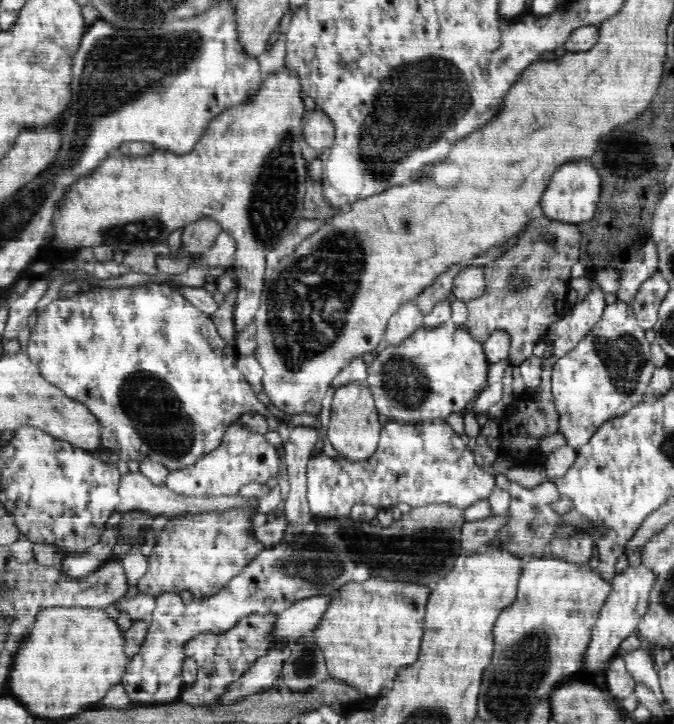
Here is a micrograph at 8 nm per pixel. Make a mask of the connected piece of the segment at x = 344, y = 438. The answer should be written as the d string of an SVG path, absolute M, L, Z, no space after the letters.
M362 380L339 386L332 397L327 437L335 450L353 460L365 460L378 448L381 425L370 387Z

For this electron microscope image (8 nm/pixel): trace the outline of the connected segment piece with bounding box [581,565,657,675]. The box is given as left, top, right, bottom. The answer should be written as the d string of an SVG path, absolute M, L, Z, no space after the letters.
M630 566L614 576L610 590L609 598L602 606L601 613L598 616L596 624L593 626L593 632L590 634L590 645L584 658L584 665L581 667L581 674L591 675L594 673L604 673L607 662L619 654L619 646L625 638L634 635L638 623L646 614L650 604L650 594L656 583L654 572L644 566Z

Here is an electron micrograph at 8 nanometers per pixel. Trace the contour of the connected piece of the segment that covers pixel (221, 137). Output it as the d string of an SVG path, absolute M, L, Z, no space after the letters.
M286 65L277 74L270 74L264 76L262 82L259 84L259 90L252 92L250 96L243 103L238 106L228 107L227 110L215 115L203 133L199 137L199 141L194 143L193 149L186 154L177 155L173 151L164 149L155 149L151 155L135 155L127 156L113 153L106 161L98 166L97 170L93 171L89 177L82 178L68 190L68 196L64 198L64 208L61 209L61 217L54 222L54 234L52 234L51 244L57 243L63 249L81 248L83 246L100 246L106 244L111 246L115 251L122 251L124 253L122 263L119 264L120 273L142 272L144 274L156 274L158 268L156 267L156 256L169 253L172 257L178 254L177 251L168 252L167 238L178 228L183 228L181 236L181 249L190 256L189 262L192 262L192 255L202 254L212 248L216 237L222 231L226 231L232 235L236 243L234 265L236 268L238 282L237 297L235 299L234 308L234 322L236 333L241 333L250 323L255 319L256 312L260 307L260 300L263 291L263 284L268 274L266 273L266 253L269 250L274 250L274 246L280 244L283 239L286 239L291 232L296 228L302 214L305 210L306 196L306 172L307 163L302 157L302 148L300 147L300 140L302 140L303 119L306 114L303 91L301 85L301 77L293 68L288 68Z

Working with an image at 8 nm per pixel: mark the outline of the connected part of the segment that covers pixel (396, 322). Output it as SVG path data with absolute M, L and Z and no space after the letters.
M416 300L401 304L398 312L387 322L384 334L387 342L397 344L406 340L413 332L416 332L417 328L422 326L424 317Z

